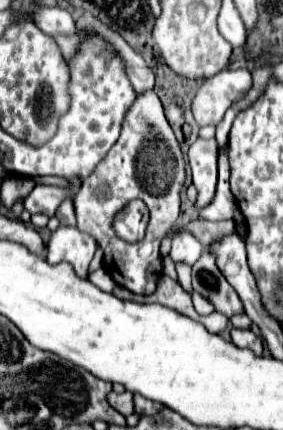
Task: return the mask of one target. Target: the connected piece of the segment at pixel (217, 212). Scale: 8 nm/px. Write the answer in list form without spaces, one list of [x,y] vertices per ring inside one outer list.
[[[226,146],[220,150],[218,156],[218,190],[214,196],[214,202],[210,202],[210,206],[206,206],[200,212],[200,220],[210,220],[210,222],[218,222],[218,220],[230,220],[234,210],[236,210],[236,200],[230,192],[230,184],[228,184],[228,176],[230,176],[230,166],[228,166],[228,156],[226,156]]]

